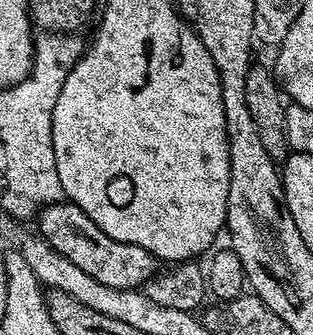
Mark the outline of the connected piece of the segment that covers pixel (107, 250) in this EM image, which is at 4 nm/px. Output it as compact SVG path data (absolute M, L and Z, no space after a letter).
M72 203L47 205L35 218L36 232L59 255L71 259L79 271L91 275L91 279L99 279L103 287L116 289L141 289L159 272L158 258L143 247L135 247L135 243L119 243L119 239L111 239L107 231L99 231L91 219Z

